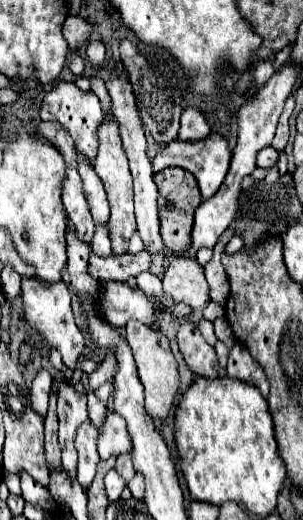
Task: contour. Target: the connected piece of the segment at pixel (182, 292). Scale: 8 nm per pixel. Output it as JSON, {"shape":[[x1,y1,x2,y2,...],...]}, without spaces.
{"shape":[[175,257,165,275,163,289,179,303,187,303,193,309,201,309,207,303,207,281,203,267,191,257]]}

